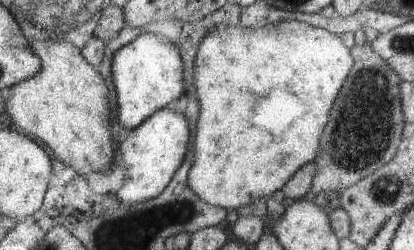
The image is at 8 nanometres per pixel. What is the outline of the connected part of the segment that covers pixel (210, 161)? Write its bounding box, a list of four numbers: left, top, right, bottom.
[189,20,354,211]

